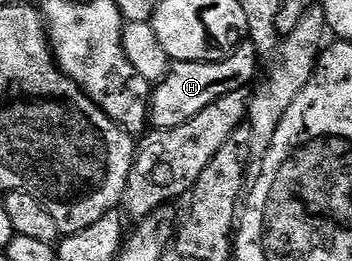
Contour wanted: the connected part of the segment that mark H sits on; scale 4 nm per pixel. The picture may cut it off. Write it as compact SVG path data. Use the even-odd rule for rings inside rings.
M245 43L238 46L224 61L178 61L150 93L150 125L152 129L173 129L186 123L198 111L210 107L214 99L230 95L230 91L251 86L258 77L256 46Z

